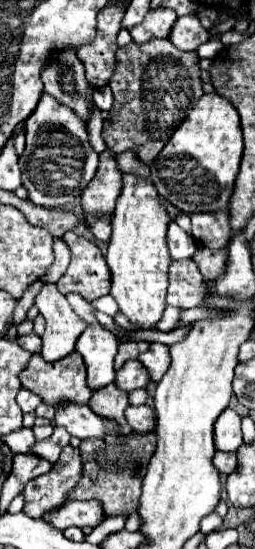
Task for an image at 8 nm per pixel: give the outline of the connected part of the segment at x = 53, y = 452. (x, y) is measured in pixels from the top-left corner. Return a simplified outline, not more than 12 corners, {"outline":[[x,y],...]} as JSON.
{"outline":[[61,426],[53,434],[37,442],[31,452],[57,462],[71,434]]}

